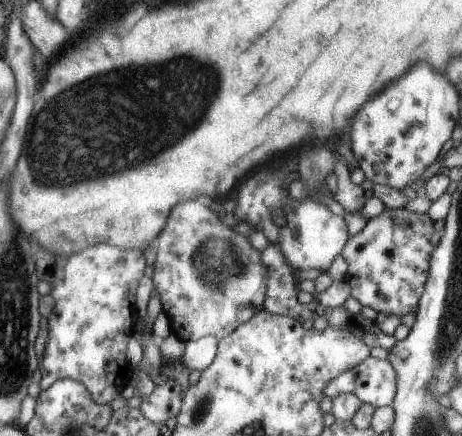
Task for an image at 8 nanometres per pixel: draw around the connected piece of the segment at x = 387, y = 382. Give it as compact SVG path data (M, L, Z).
M367 357L358 365L338 373L328 381L323 394L334 398L340 393L356 395L362 403L376 409L392 406L398 389L396 369L388 360Z

